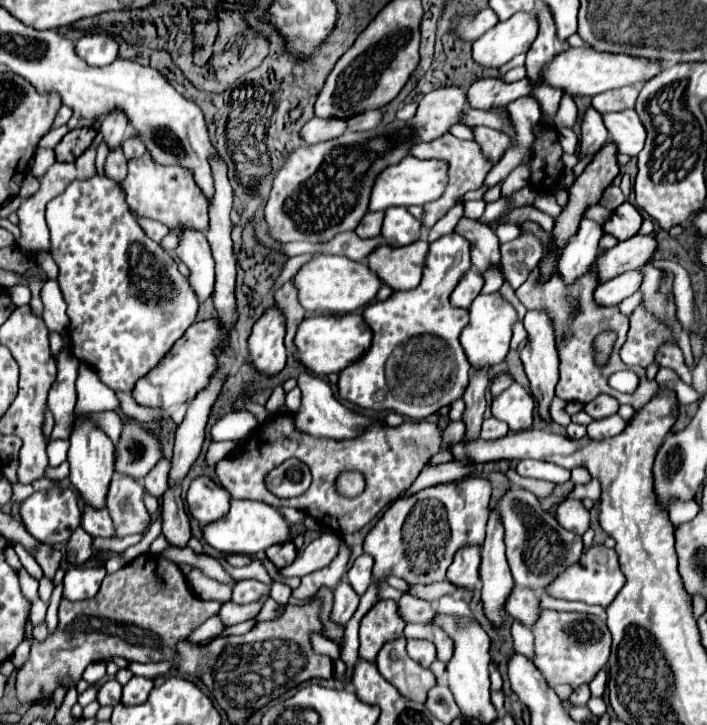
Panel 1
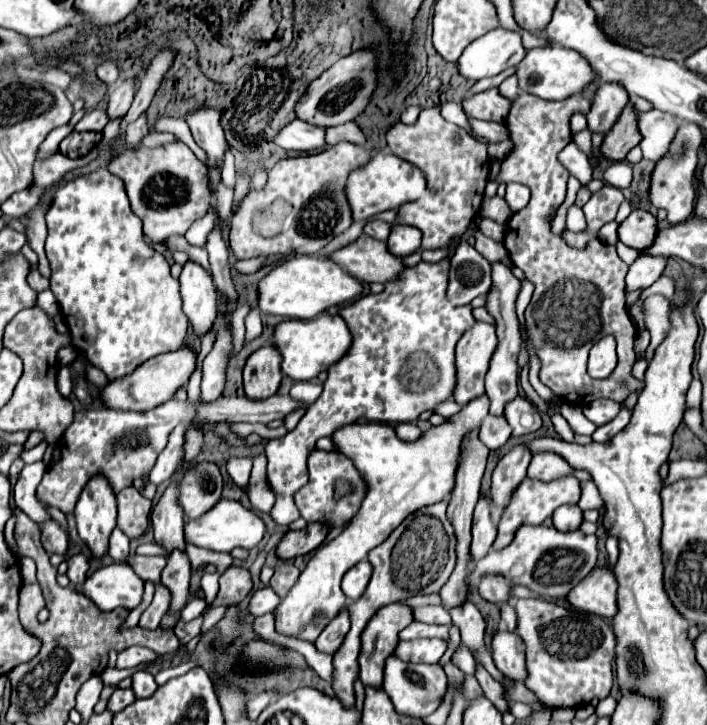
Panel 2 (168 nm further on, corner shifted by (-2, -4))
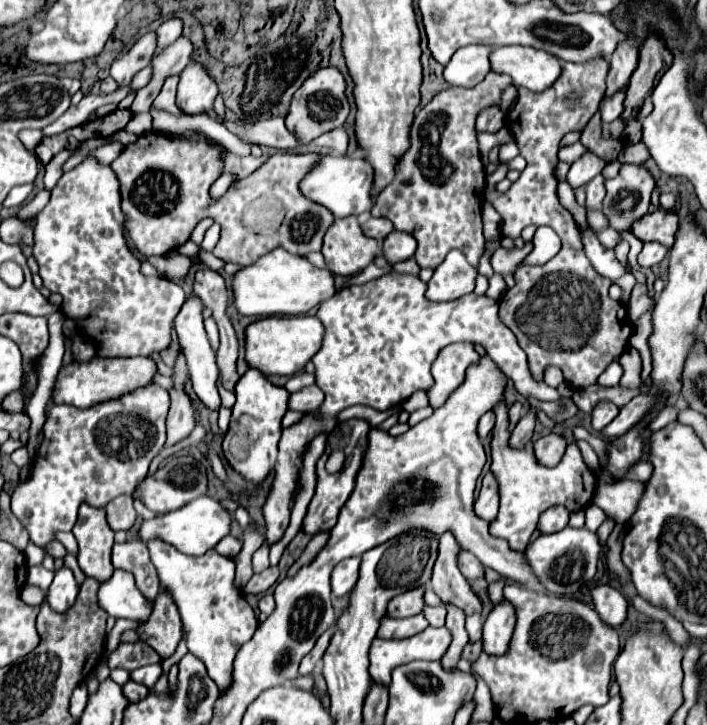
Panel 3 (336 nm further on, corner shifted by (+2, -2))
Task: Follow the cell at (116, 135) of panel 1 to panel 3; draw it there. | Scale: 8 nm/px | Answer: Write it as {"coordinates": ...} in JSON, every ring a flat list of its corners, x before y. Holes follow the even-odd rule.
{"coordinates":[[155,32,143,34,143,36,129,48,127,54,119,56,119,58,111,64,111,78,113,78,119,86,127,86,127,84,131,82,131,78,135,76,135,72,139,72,141,68,149,66,155,48,157,48,157,34,155,34]]}

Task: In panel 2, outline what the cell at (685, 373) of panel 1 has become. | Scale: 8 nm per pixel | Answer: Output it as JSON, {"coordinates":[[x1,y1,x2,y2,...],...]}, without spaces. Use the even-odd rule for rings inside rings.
{"coordinates":[[649,296,645,302,645,324,651,332,651,344,645,352,647,362,651,362,651,356,655,354,655,348,665,340,665,336,671,330,671,304,663,296]]}

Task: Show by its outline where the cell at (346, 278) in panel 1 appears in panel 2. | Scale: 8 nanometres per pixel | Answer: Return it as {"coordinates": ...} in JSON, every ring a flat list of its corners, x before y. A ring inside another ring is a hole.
{"coordinates":[[295,256,273,268,259,282,259,308,265,314,287,316,299,320,311,320,327,311,331,306,343,306,361,298,363,286,353,278,343,266,333,260,323,260,319,256]]}

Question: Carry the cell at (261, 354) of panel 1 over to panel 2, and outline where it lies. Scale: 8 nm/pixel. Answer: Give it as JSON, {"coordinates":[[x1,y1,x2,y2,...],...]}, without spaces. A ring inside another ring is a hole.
{"coordinates":[[271,344,255,350,245,364,243,380,245,394,249,398,269,398,279,390,281,384,281,362,283,356]]}

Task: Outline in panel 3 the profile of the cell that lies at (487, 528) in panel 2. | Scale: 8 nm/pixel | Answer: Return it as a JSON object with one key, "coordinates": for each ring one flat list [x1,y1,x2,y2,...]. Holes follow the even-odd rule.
{"coordinates":[[487,472,483,476,483,486,481,486,481,492,479,492,479,498,475,500,475,512,491,522,497,514,497,508,499,508,499,484,497,484,497,478,493,476,493,472]]}

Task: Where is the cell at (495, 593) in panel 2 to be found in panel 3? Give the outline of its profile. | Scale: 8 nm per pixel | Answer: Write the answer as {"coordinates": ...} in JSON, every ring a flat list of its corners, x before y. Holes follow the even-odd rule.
{"coordinates":[[461,550,459,552,459,570,463,572,463,576,467,580,473,580,473,578,479,578,479,574,483,574,483,566,479,564,479,560,467,552,467,550]]}

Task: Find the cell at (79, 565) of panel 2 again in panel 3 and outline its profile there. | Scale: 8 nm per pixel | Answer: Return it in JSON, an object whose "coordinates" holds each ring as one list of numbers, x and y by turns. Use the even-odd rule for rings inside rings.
{"coordinates":[[63,566,59,572,55,572,55,580,49,586,45,600,51,610,61,614,73,606,77,592,79,592,79,586,73,578,73,572,67,566]]}

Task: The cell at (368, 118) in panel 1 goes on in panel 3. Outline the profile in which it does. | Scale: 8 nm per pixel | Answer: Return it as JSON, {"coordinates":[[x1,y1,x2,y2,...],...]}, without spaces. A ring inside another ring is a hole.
{"coordinates":[[337,128,337,130,331,130,331,132,323,134,323,136,319,136,313,144,319,146,319,148,331,148,337,154,345,154,349,138,347,138,347,134,345,134,343,128]]}

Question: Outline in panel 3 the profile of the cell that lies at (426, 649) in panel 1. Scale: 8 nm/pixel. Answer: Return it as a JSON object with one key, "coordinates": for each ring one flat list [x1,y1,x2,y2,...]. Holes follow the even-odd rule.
{"coordinates":[[427,626,423,632,403,640,375,638,371,652,371,678,381,686,389,686,393,668,409,664,413,660,441,660,451,644,451,632,447,628]]}

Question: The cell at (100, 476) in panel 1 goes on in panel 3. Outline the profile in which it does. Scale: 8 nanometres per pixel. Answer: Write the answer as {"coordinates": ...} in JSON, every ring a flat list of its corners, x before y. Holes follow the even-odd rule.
{"coordinates":[[83,504,73,534,79,544,77,560,83,574,95,578,99,584,109,580,115,570,111,564,113,530,107,526,103,510]]}

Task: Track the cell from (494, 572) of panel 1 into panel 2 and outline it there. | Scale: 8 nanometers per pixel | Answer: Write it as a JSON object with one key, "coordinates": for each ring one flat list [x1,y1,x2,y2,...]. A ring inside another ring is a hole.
{"coordinates":[[515,446,499,460,491,484,491,518,495,526,499,526,501,514,509,504,515,488,525,480,531,458,533,456,531,452,527,452,527,446]]}

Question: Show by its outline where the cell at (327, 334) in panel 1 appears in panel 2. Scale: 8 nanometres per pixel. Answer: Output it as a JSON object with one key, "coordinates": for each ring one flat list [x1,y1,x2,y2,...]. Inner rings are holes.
{"coordinates":[[323,314,315,320,287,320,281,322,275,332,271,342,279,348,283,362,281,362,281,370,291,376,293,380,313,380,317,378,317,374,325,372,329,366,333,366,337,360,341,360,351,348,353,340,351,340,351,332,347,328,347,324,343,322,341,316,329,316]]}

